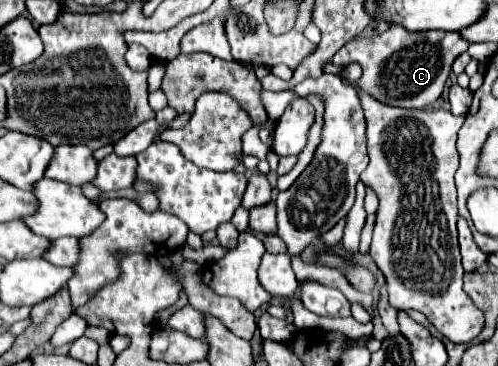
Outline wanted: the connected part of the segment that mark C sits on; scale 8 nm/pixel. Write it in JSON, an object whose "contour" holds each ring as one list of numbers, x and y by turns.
{"contour":[[389,26,387,32,377,34,373,38,369,38,367,42,349,42,345,44,333,58,335,64,349,64,349,62,359,62,363,68,363,76,361,80,355,84,359,86,365,94,377,98,383,104,389,106,399,106,399,108,425,108,429,104,433,104,447,82,447,76,451,72,451,66,455,62,455,58,459,54,463,54,469,48,471,42,465,42,465,38,461,38,459,32,439,32,439,30,429,30,429,32,409,32,403,26]]}

